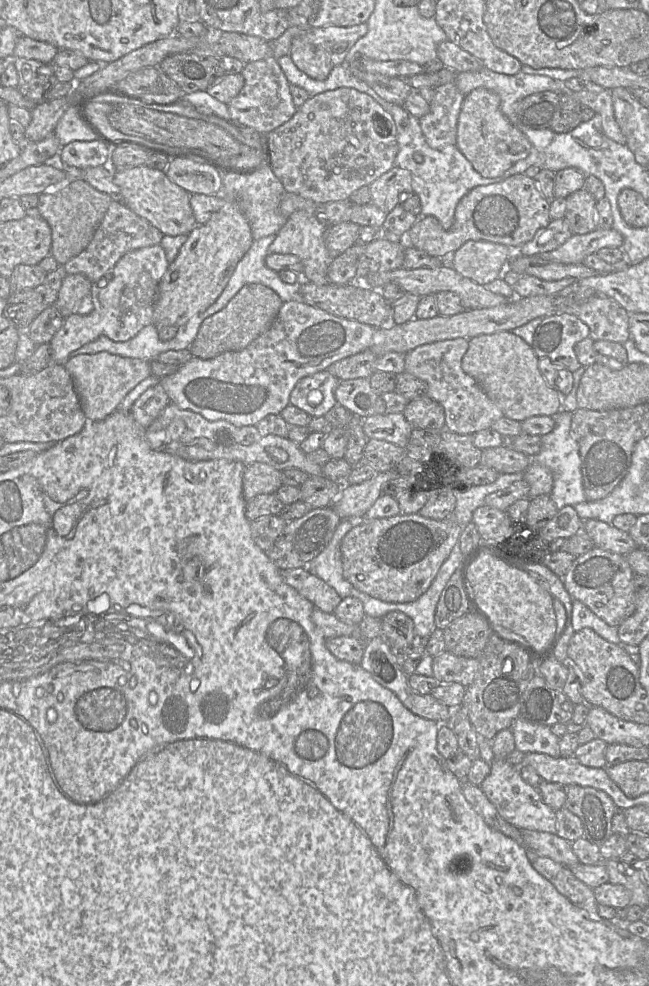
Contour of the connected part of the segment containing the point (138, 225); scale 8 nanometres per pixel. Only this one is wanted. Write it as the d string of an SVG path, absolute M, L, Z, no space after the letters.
M112 201L89 245L64 264L67 274L82 274L92 283L111 272L116 263L128 252L161 243L164 234L150 222L141 218L123 202Z

